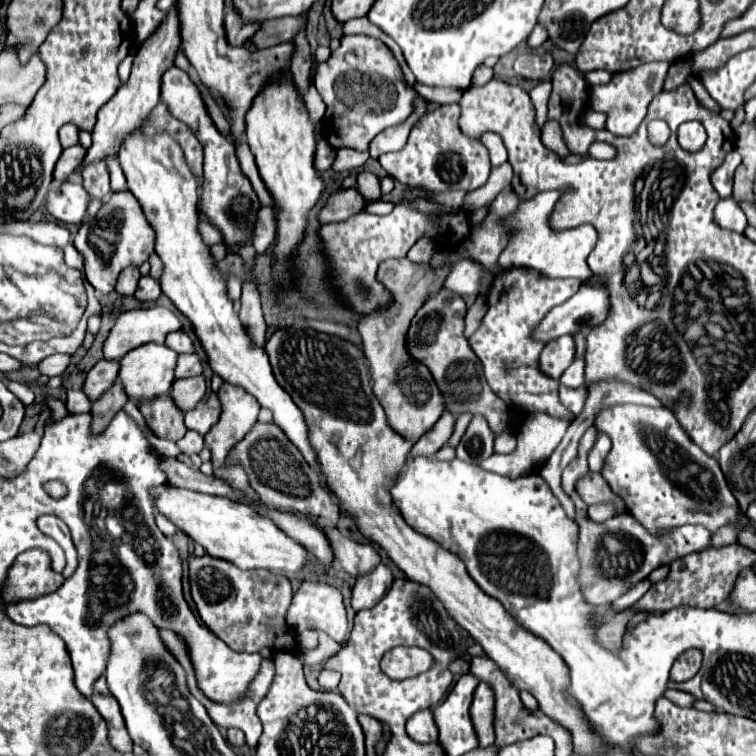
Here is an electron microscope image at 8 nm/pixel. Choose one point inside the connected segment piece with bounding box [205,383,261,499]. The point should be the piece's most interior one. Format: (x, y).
(240, 410)

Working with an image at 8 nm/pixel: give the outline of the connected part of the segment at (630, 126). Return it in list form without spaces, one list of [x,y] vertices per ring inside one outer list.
[[[645,63],[645,65],[637,67],[635,71],[617,73],[613,77],[613,89],[617,89],[617,93],[613,93],[613,105],[605,105],[605,109],[601,109],[601,105],[597,105],[597,101],[599,101],[597,99],[597,85],[593,85],[593,89],[591,89],[591,109],[607,115],[605,129],[611,131],[613,135],[635,133],[635,129],[639,127],[639,123],[643,121],[643,117],[647,113],[647,105],[651,103],[651,99],[657,93],[663,91],[667,69],[669,69],[669,63]]]

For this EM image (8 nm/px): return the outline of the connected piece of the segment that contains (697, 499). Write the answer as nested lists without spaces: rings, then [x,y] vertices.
[[[617,405],[597,415],[595,427],[607,433],[613,443],[603,469],[605,481],[649,533],[655,535],[689,523],[703,525],[711,533],[725,525],[755,531],[733,497],[717,459],[691,441],[667,407]]]

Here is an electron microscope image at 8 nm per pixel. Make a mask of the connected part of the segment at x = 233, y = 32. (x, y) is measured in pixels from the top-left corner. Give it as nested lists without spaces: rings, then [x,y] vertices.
[[[229,9],[225,13],[225,31],[227,31],[227,39],[231,45],[241,47],[243,41],[247,41],[249,37],[253,37],[253,33],[257,33],[257,29],[261,27],[261,23],[245,23],[239,17],[241,13],[237,13],[237,9]]]

